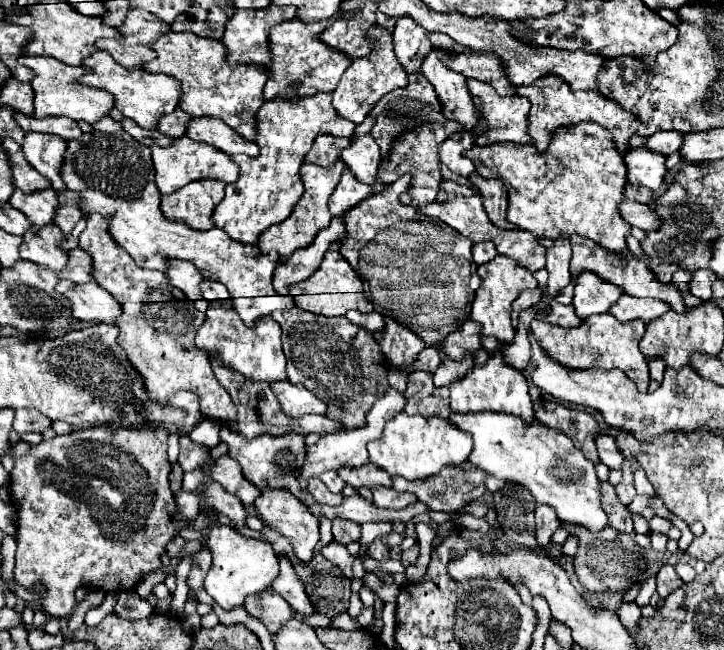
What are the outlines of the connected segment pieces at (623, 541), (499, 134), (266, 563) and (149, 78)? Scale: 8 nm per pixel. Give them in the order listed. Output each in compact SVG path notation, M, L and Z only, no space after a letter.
M567 524L569 534L579 536L579 550L575 554L575 572L579 576L579 582L591 590L591 592L599 592L599 594L621 594L627 592L627 584L633 584L633 580L639 580L641 576L633 576L637 572L645 574L647 566L645 564L635 564L631 558L637 556L631 552L631 536L625 532L619 532L611 526L605 528L605 532L587 532L587 528L575 528L573 524Z
M467 80L467 88L471 94L479 96L483 102L483 116L487 120L487 130L477 138L477 144L493 144L493 142L517 142L531 144L529 136L529 100L523 96L503 98L491 88L491 84L483 84L479 80Z
M215 526L207 534L207 548L213 554L213 566L205 578L205 592L225 610L245 604L249 594L263 592L279 574L279 556L273 546L263 540L245 538L231 526Z
M95 52L95 56L83 62L83 66L91 68L91 74L83 76L83 84L95 86L99 90L107 90L109 94L113 94L115 108L121 110L125 118L135 120L145 130L157 130L159 120L177 108L179 98L183 94L179 80L167 74L151 74L151 72L145 72L143 68L127 70L121 64L117 64L109 52Z

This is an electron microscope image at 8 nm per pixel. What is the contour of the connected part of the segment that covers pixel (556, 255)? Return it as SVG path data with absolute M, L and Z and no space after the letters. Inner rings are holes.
M567 238L555 240L555 246L547 250L547 270L549 270L549 282L547 282L547 296L555 298L569 282L569 260L571 260L571 246Z

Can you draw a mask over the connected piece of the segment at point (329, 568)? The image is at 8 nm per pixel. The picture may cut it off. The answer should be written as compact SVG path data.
M321 552L313 556L311 562L293 564L299 578L305 582L305 590L319 608L321 614L339 616L349 608L351 580L343 576L341 568L335 568Z

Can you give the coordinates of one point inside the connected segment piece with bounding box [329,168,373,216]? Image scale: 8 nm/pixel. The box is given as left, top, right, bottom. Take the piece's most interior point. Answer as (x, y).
(349, 191)

